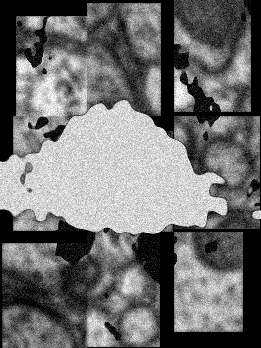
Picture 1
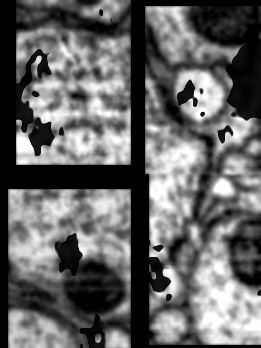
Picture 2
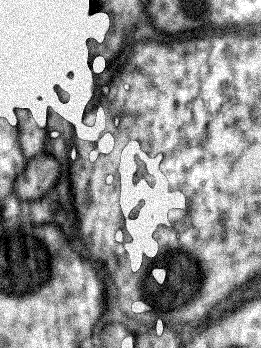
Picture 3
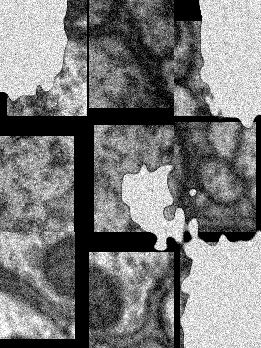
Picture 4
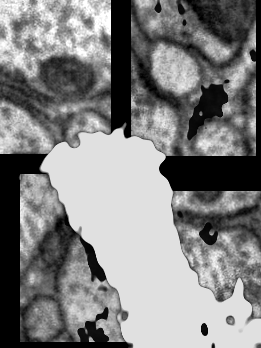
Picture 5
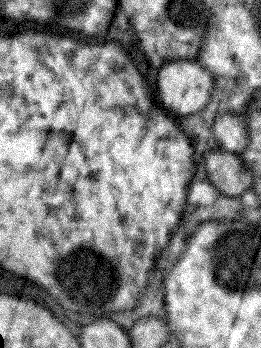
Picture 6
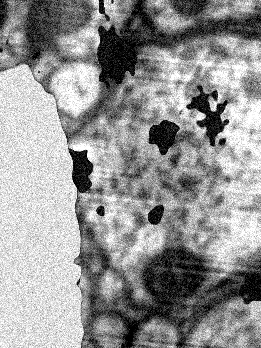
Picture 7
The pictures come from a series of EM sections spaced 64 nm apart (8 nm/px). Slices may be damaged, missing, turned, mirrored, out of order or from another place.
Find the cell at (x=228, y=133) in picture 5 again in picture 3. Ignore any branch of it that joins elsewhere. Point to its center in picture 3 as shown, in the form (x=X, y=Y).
(x=41, y=174)

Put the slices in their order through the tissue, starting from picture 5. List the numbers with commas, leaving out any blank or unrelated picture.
5, 1, 2, 7, 6, 4, 3

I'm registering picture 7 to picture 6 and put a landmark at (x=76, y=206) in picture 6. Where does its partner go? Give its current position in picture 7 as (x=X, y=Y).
(x=184, y=206)

